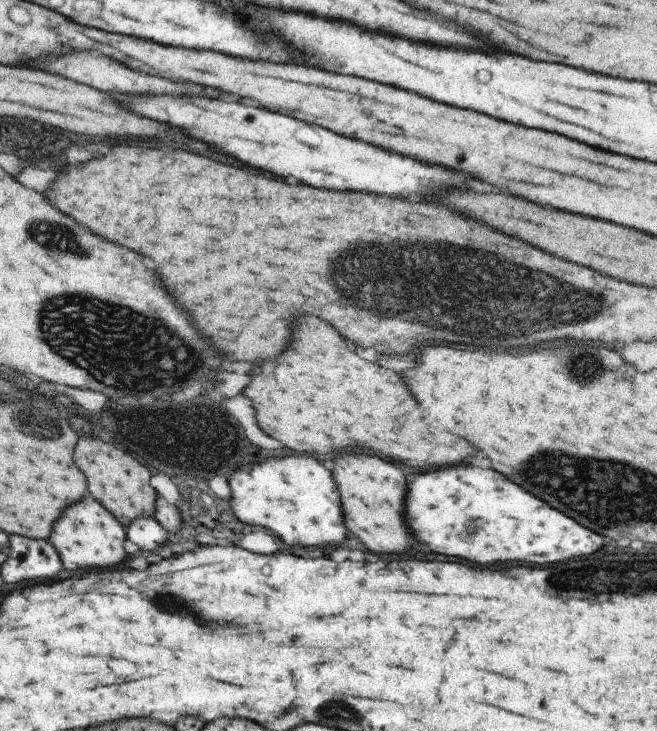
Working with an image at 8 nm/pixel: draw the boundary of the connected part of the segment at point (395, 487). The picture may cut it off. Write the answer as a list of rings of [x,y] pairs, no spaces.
[[[343,454],[333,462],[333,478],[341,496],[343,524],[349,534],[357,536],[361,544],[375,554],[399,556],[413,548],[415,540],[405,524],[403,500],[407,492],[405,476],[401,468],[365,454]]]

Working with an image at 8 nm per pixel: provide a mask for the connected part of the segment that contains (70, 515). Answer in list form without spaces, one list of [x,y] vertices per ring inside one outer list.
[[[87,495],[83,500],[69,504],[69,508],[63,508],[61,516],[57,516],[57,520],[53,522],[48,536],[48,541],[57,551],[63,568],[69,572],[103,570],[123,564],[128,555],[123,549],[125,539],[125,529],[120,522],[117,522],[97,500]]]

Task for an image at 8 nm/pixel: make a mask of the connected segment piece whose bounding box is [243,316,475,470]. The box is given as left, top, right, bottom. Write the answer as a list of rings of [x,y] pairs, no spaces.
[[[303,316],[297,320],[293,330],[295,338],[291,346],[285,348],[283,354],[275,362],[265,362],[261,366],[261,374],[253,376],[249,384],[243,388],[243,394],[251,400],[257,422],[261,430],[279,440],[285,448],[293,448],[293,452],[301,454],[331,454],[341,450],[367,450],[375,452],[383,460],[393,460],[397,464],[407,464],[417,470],[437,470],[443,466],[455,466],[465,462],[465,458],[475,454],[475,448],[463,438],[453,436],[451,432],[431,432],[421,422],[421,408],[413,400],[405,380],[381,366],[363,362],[355,352],[345,350],[341,338],[333,340],[333,328],[329,324],[321,324],[317,318]]]

